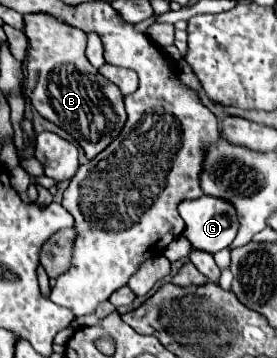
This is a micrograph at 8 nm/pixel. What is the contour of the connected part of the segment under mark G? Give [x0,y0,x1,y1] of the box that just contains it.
[179,195,239,255]

